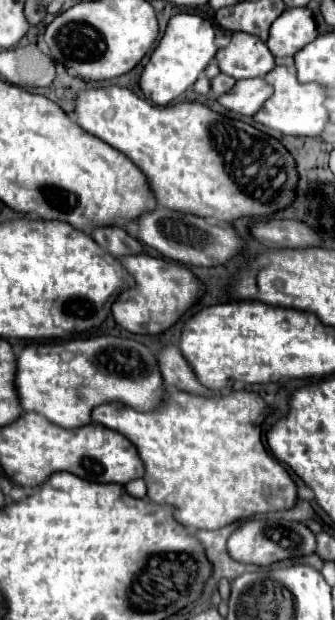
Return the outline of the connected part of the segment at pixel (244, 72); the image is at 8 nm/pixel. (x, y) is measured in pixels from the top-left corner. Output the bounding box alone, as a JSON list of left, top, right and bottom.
[215,32,275,80]

